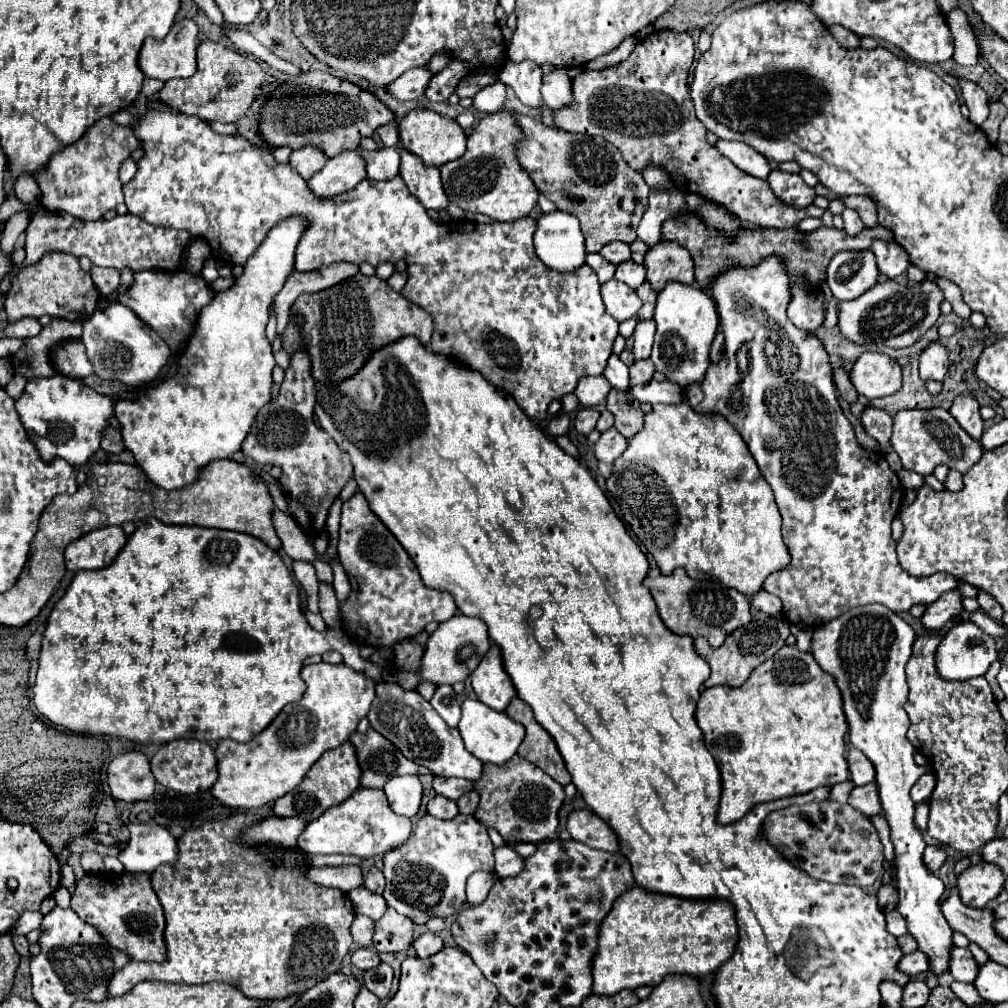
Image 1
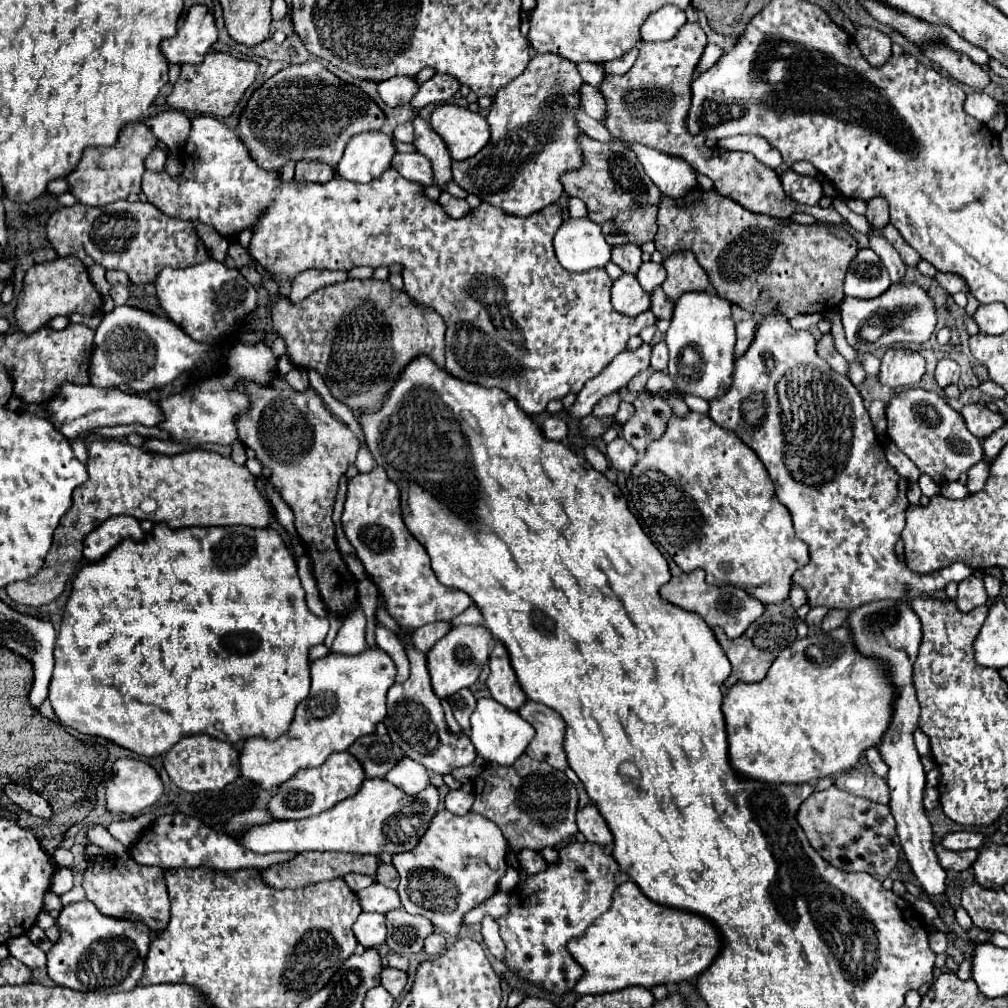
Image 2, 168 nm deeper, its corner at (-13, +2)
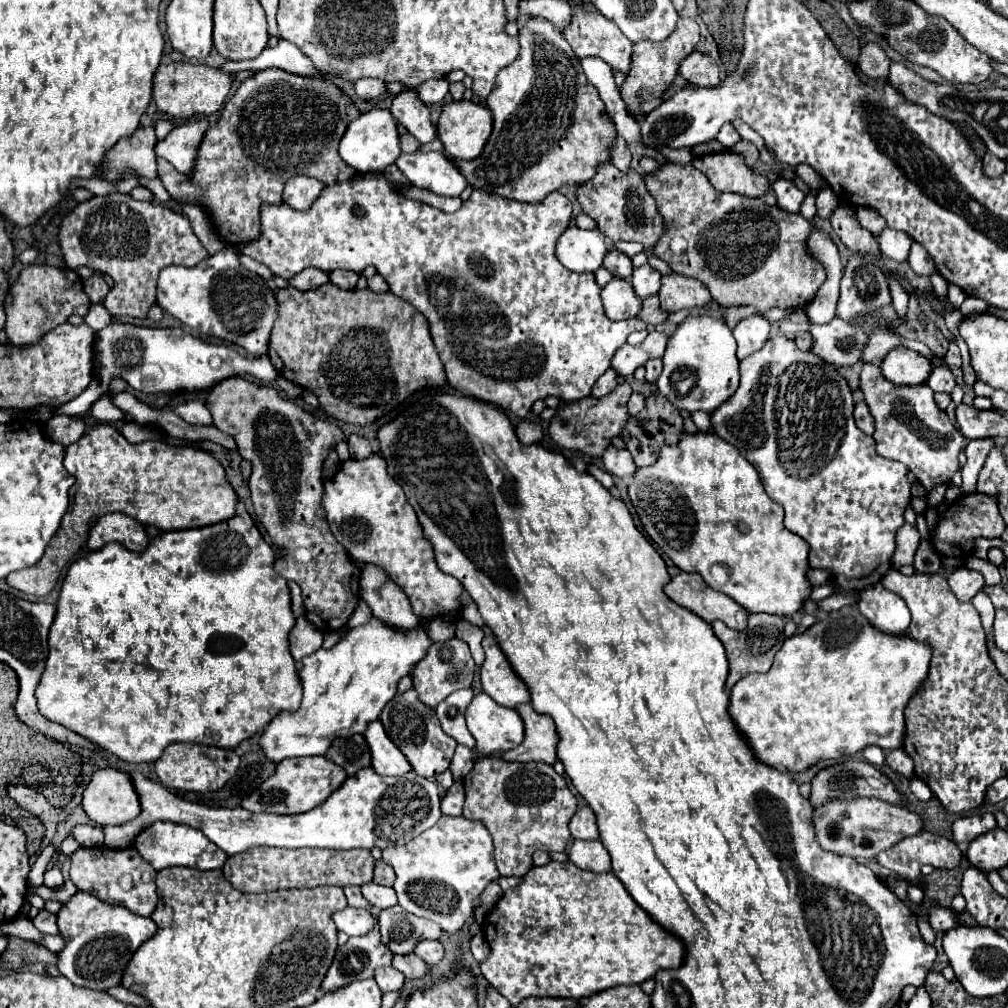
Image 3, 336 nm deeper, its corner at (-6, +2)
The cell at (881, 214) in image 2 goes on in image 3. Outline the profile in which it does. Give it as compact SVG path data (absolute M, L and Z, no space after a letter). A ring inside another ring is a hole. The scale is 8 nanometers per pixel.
M857 208L857 218L861 222L861 226L865 226L869 232L873 232L875 236L885 228L885 220L881 218L881 214L877 214L877 210L873 208Z

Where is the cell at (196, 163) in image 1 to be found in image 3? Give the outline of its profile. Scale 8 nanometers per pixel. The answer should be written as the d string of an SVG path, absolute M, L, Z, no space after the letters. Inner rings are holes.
M359 174L347 182L339 182L333 186L325 186L319 194L319 198L313 202L313 206L305 212L297 212L295 208L287 206L287 204L275 204L275 206L265 206L267 214L269 214L269 256L267 254L253 254L251 250L251 258L253 260L265 260L265 264L269 264L269 270L275 276L281 276L285 280L289 280L293 274L301 272L303 268L315 266L321 268L325 272L333 272L337 268L343 270L353 270L353 272L363 272L363 268L367 266L375 266L377 272L387 280L389 290L403 298L405 302L413 304L417 310L421 310L421 314L425 314L425 318L431 324L431 336L435 342L435 348L439 352L439 358L445 366L445 374L447 374L447 384L451 388L455 388L461 394L469 394L475 396L483 402L489 402L505 412L513 412L515 416L525 416L531 406L537 400L543 400L547 396L557 396L563 402L577 402L579 398L585 398L593 384L597 382L597 378L601 374L605 374L611 366L611 358L615 354L615 350L619 346L625 344L627 336L635 330L643 330L645 322L641 322L639 318L631 318L631 320L621 320L621 322L611 322L601 306L601 286L595 282L595 274L585 272L585 274L575 274L569 272L567 268L563 268L559 264L559 260L555 258L555 242L561 236L561 232L569 226L571 220L571 202L559 194L559 192L551 192L545 200L535 202L535 204L525 204L525 202L513 202L513 200L505 200L497 194L487 194L481 190L473 190L471 198L463 202L463 206L453 212L453 214L445 214L437 208L425 206L417 200L409 200L403 194L399 194L395 190L393 184L389 184L385 180L383 174Z

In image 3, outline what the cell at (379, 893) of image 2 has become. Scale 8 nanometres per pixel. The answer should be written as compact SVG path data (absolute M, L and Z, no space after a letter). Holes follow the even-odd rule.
M369 882L369 884L363 884L361 886L361 892L365 896L365 900L377 908L377 910L383 910L383 908L391 908L397 904L397 896L395 896L395 890L393 888L387 888L387 886L379 886L375 882Z

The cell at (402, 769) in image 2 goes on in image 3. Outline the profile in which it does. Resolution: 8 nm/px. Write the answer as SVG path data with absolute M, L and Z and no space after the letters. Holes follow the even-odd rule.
M379 720L371 722L367 732L363 734L369 740L369 748L373 754L373 770L381 776L405 776L411 772L411 764L405 754L389 740Z

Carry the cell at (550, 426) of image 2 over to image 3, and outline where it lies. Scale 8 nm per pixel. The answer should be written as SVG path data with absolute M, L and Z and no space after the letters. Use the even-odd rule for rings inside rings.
M527 420L519 422L517 424L517 434L519 434L519 440L523 444L535 444L535 442L543 440L543 428L537 422L527 422Z

